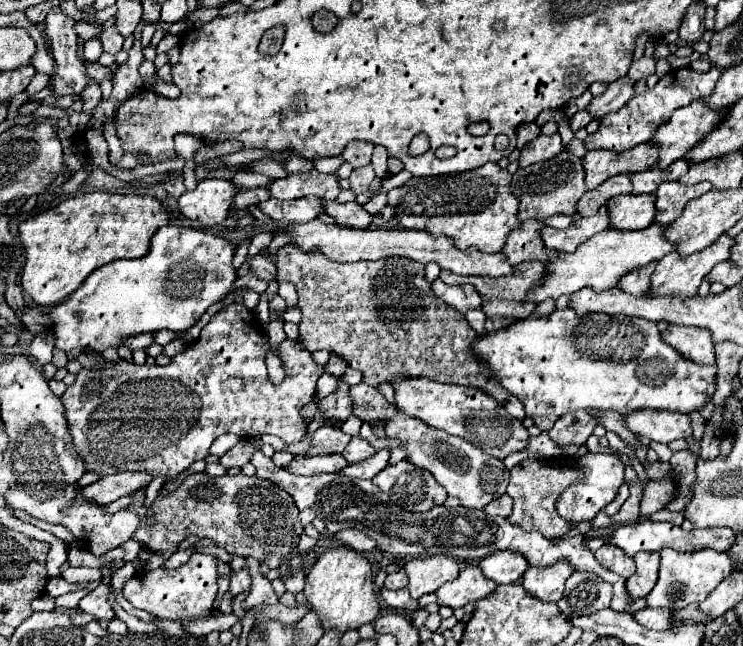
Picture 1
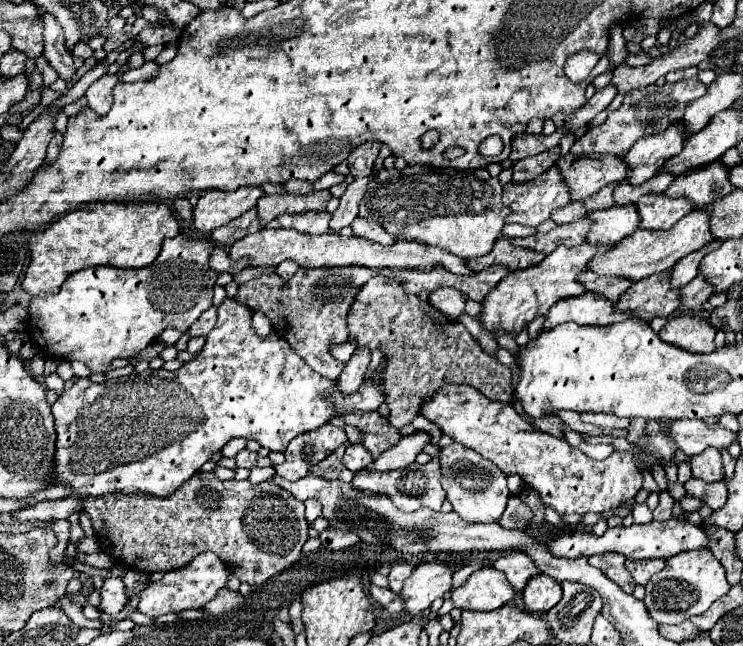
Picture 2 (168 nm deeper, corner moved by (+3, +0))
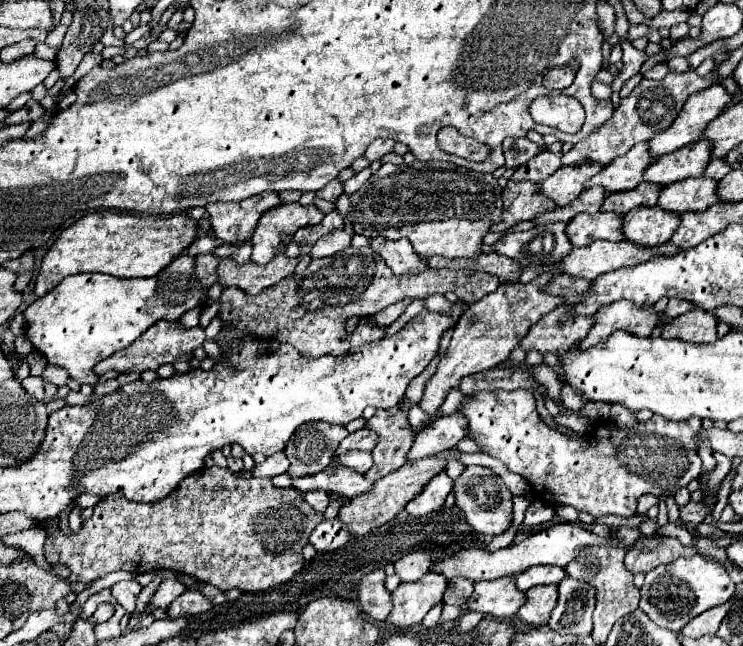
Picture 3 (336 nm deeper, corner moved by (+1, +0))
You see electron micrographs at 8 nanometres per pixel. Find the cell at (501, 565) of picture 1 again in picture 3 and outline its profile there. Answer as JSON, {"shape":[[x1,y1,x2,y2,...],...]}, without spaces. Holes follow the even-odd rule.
{"shape":[[536,565,536,567,530,567,528,571,522,571,520,575,514,575,516,587,520,591,528,591,530,587,536,587,536,585,550,585,550,583,558,585,564,577,566,577,566,571,552,565]]}

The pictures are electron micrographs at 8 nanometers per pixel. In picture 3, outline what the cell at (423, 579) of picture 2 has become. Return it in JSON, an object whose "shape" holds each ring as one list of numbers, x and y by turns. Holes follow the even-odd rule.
{"shape":[[428,573,420,581,402,583,392,593,394,609,388,615,386,623,394,629,412,629,422,623,426,613,442,601,446,579,440,573]]}

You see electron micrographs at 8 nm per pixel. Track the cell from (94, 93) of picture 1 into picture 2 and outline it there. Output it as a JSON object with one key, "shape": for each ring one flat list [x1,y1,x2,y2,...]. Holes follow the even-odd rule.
{"shape":[[50,13,42,15,42,23,44,23,44,57,64,81,70,81,76,69,72,63,72,55,64,45,62,27]]}

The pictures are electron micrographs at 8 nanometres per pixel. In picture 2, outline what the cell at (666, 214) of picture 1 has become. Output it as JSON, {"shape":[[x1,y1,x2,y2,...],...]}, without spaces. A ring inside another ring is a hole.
{"shape":[[646,195,636,203,640,229,666,231,674,227,682,215,688,215,694,205,688,199,666,199,666,195]]}

